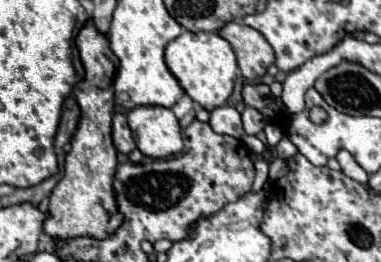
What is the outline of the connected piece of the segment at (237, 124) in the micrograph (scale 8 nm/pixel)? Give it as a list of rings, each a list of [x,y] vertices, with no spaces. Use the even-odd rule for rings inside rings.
[[[219,106],[211,112],[211,120],[209,120],[211,128],[217,134],[227,134],[233,138],[241,138],[243,132],[243,124],[241,124],[241,114],[233,108],[233,106]]]

